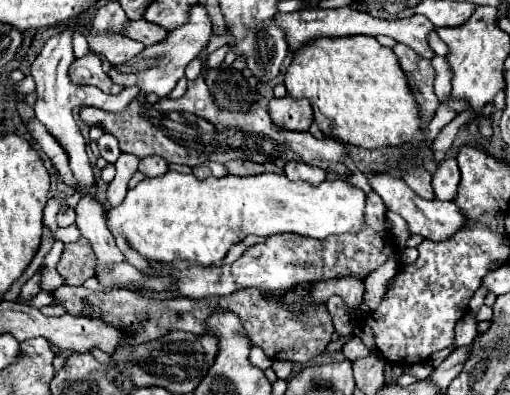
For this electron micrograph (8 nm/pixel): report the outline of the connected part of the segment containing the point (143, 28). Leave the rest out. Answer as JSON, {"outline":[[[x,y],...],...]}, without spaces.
{"outline":[[[141,18],[141,20],[129,20],[125,24],[125,28],[123,28],[123,34],[127,38],[131,38],[131,40],[137,40],[137,42],[145,44],[145,46],[153,46],[153,44],[165,40],[167,30],[165,28],[157,28],[155,24],[149,24],[147,20]]]}

